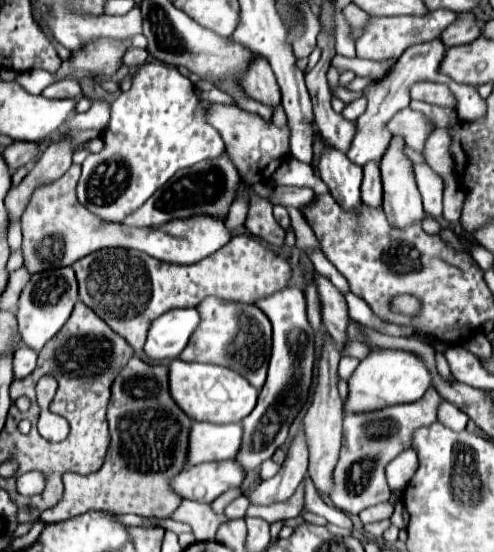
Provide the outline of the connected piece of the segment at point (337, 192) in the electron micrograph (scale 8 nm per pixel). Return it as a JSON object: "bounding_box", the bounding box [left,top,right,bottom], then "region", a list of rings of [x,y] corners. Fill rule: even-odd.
{"bounding_box":[319,143,363,209],"region":[[[323,143],[323,157],[319,157],[321,179],[329,185],[331,195],[339,201],[343,209],[355,209],[361,203],[361,179],[363,171],[359,165],[351,163],[345,153],[331,149]]]}

